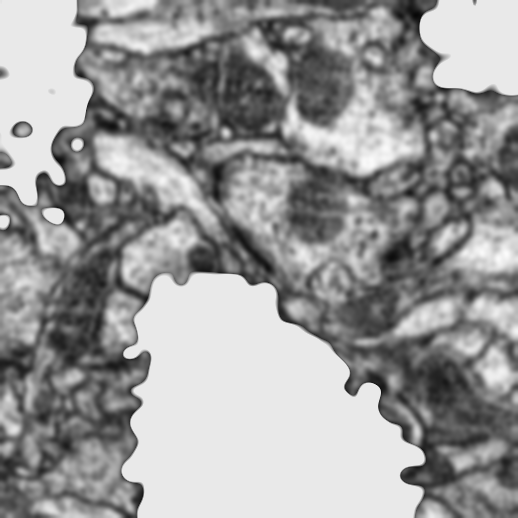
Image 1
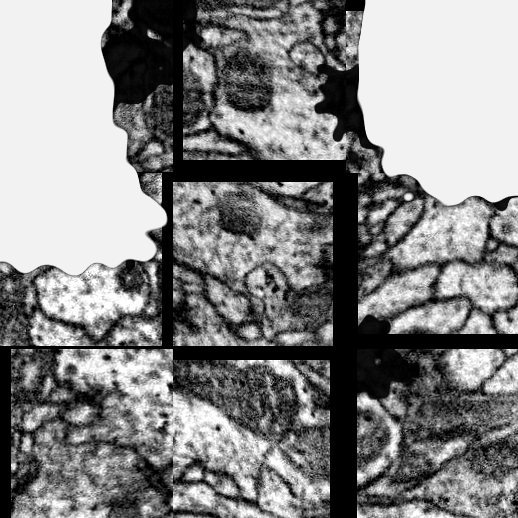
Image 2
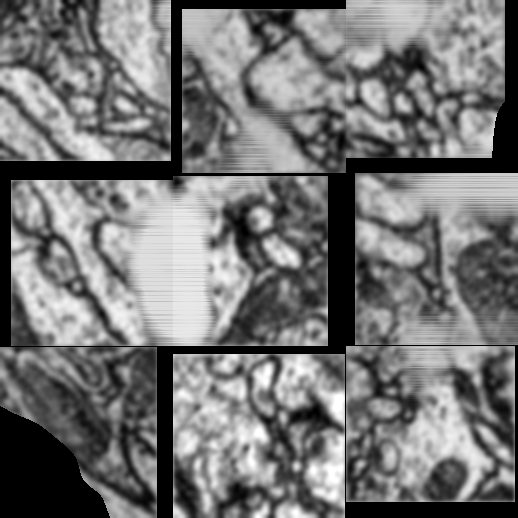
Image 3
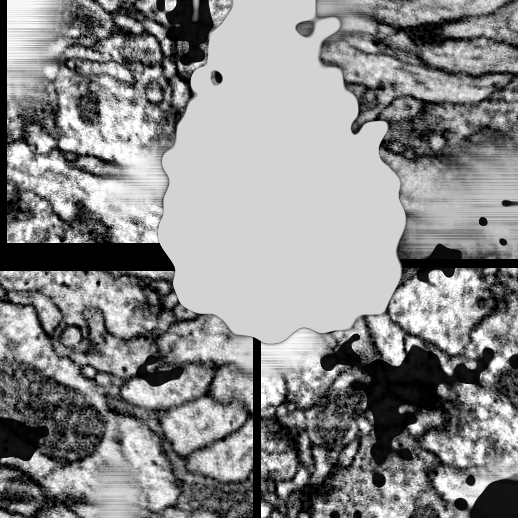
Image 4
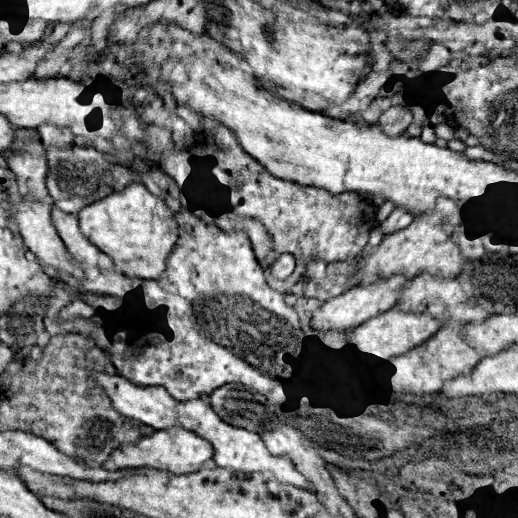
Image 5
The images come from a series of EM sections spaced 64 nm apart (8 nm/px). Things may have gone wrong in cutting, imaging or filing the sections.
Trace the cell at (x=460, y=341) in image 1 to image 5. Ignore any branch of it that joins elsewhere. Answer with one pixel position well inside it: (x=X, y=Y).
(x=387, y=337)

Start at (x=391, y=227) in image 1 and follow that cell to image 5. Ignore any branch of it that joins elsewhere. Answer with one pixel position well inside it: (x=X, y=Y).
(x=340, y=226)

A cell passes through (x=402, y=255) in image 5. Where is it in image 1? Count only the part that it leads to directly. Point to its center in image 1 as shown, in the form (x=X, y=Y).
(x=497, y=245)

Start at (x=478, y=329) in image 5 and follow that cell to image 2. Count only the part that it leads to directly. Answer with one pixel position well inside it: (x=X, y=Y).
(x=517, y=323)

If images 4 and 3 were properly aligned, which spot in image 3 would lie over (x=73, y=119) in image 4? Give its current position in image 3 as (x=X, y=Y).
(x=470, y=485)

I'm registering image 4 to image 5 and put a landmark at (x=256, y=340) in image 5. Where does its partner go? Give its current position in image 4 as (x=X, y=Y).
(x=37, y=413)

